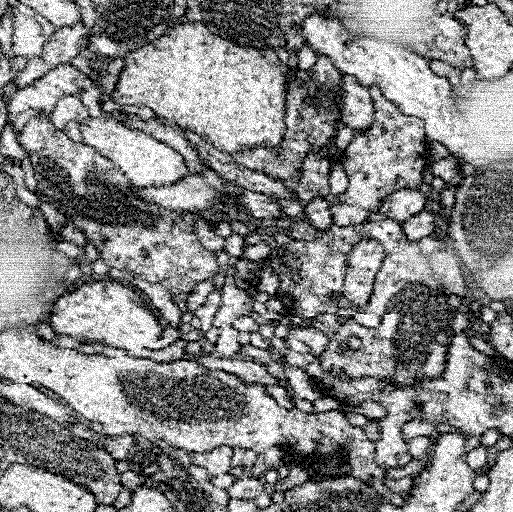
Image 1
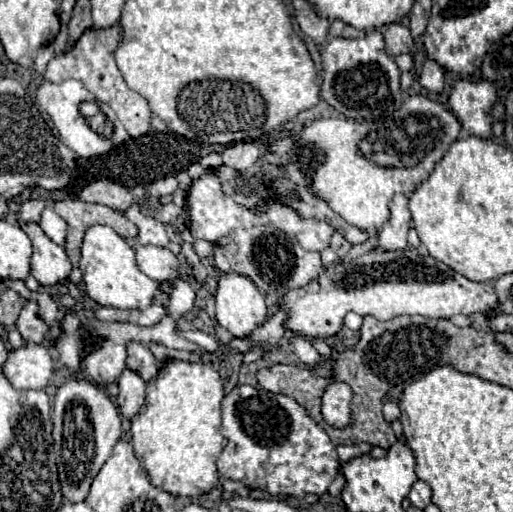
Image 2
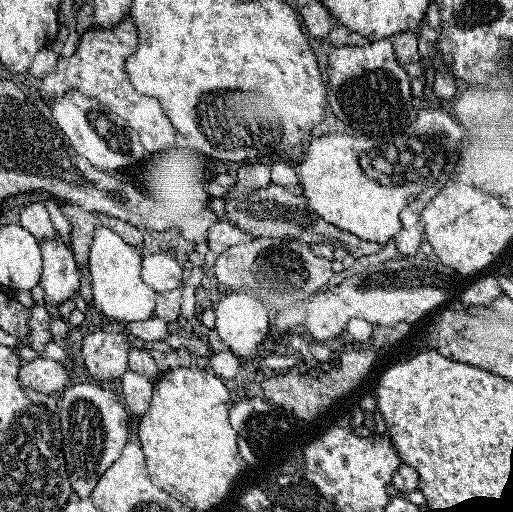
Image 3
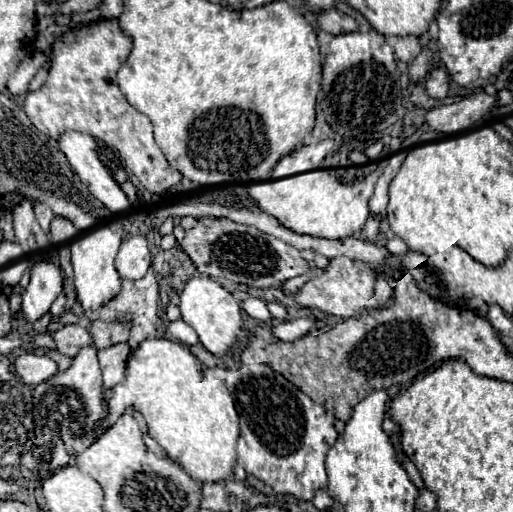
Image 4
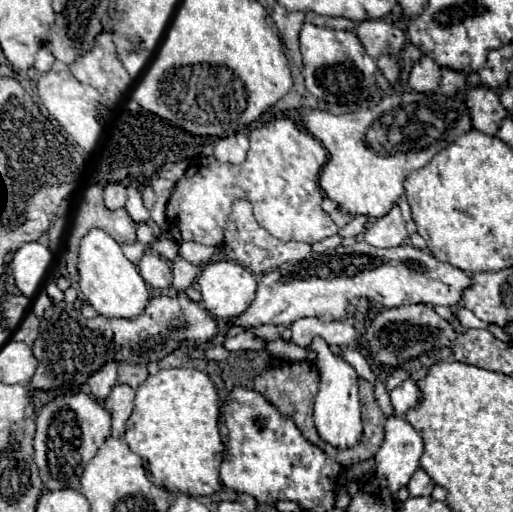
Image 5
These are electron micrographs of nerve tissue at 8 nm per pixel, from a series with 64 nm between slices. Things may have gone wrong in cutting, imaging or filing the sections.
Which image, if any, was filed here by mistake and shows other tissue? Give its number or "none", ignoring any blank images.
1

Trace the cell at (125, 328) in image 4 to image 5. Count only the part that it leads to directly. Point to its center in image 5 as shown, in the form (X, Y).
(128, 374)

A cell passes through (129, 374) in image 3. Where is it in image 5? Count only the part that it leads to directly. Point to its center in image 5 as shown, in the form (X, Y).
(119, 404)

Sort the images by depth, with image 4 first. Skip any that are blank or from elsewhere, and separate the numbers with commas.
4, 3, 2, 5

